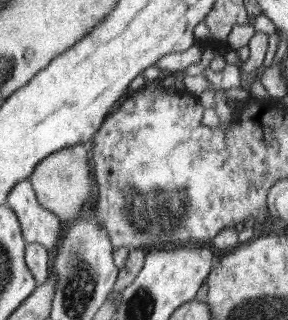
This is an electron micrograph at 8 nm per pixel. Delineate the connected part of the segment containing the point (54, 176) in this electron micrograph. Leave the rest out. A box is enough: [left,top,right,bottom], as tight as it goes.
[29,144,95,225]

